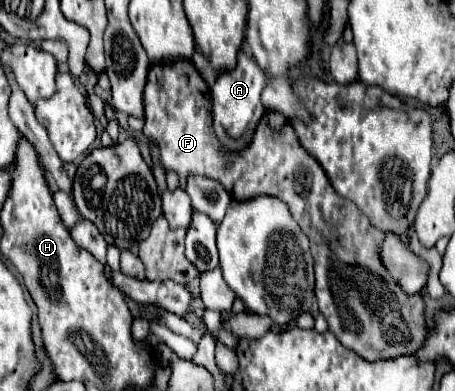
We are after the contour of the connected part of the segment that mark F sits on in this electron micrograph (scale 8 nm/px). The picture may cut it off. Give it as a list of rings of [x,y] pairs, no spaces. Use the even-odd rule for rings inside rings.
[[[177,60],[173,66],[153,64],[143,102],[143,132],[149,140],[157,142],[163,168],[179,174],[181,188],[185,188],[189,174],[201,174],[221,182],[235,200],[269,194],[289,206],[301,230],[311,242],[317,242],[311,244],[317,282],[315,296],[329,330],[345,348],[355,350],[365,360],[381,360],[413,354],[423,346],[427,326],[421,294],[405,294],[401,284],[391,278],[381,260],[383,232],[373,228],[353,202],[335,194],[323,168],[301,148],[295,130],[283,114],[267,110],[257,124],[253,142],[241,152],[227,152],[213,132],[209,86],[191,60]],[[169,72],[177,74],[171,86],[165,82]],[[333,246],[339,246],[339,254],[333,254]]]

